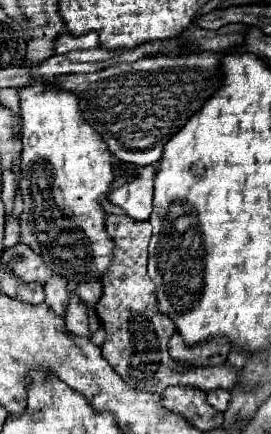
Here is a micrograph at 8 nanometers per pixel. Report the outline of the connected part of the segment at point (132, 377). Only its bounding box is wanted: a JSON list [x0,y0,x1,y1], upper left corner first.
[97,215,241,393]

